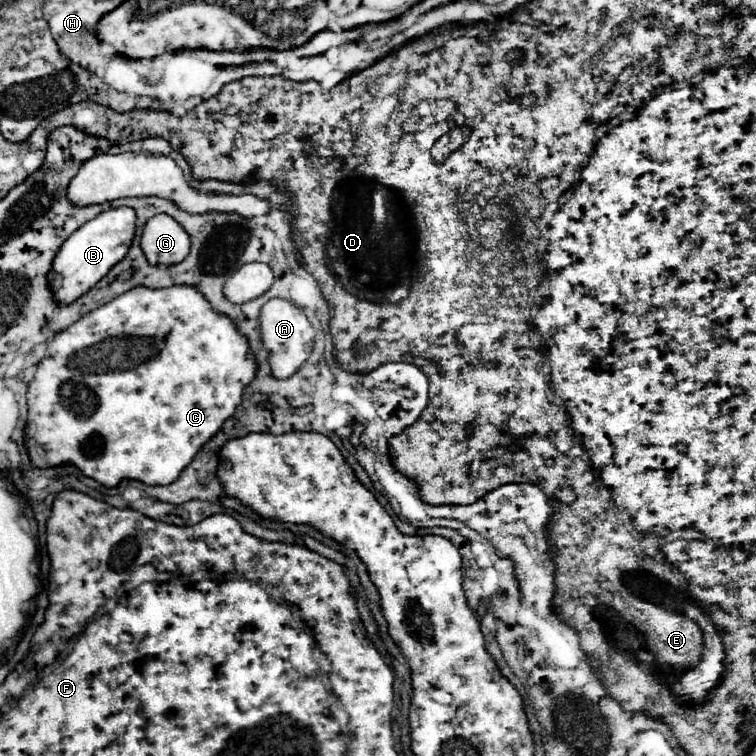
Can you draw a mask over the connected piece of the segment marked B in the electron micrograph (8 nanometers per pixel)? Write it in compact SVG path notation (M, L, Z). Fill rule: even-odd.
M118 207L102 211L98 217L90 219L78 231L74 231L62 243L50 269L50 275L56 273L60 277L60 285L56 285L54 289L54 301L64 307L78 301L84 293L88 293L118 261L124 259L132 243L134 229L136 229L134 211L130 207Z

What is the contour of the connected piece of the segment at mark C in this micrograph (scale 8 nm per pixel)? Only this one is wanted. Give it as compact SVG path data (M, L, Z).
M136 287L110 303L86 313L68 329L56 333L54 341L46 349L46 357L38 363L38 371L28 385L28 427L26 427L26 451L30 469L50 467L74 467L82 475L96 479L104 487L118 487L124 479L140 481L146 485L170 485L178 479L182 469L194 459L198 449L220 429L220 425L234 413L240 401L242 389L252 381L256 373L254 359L244 335L234 329L234 323L212 311L210 303L194 287L168 287L168 289L146 289Z

